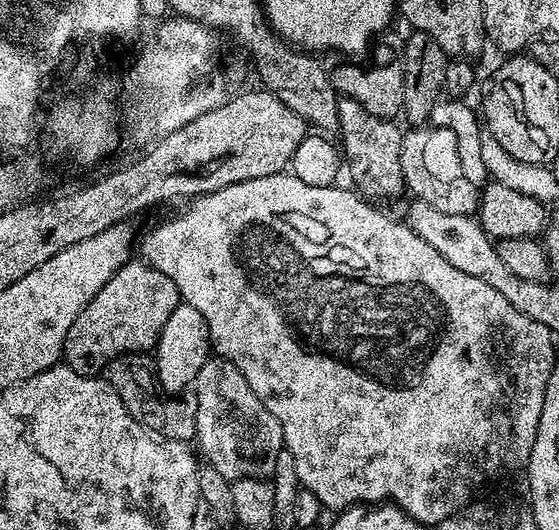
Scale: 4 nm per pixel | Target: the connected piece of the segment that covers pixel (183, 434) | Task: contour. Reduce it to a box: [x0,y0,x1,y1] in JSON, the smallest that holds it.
[103,353,198,443]

